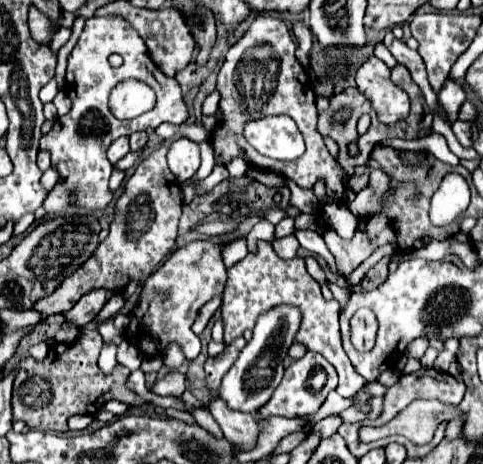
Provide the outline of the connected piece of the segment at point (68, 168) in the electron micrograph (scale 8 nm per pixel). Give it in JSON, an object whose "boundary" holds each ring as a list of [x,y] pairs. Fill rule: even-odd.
{"boundary":[[[103,16],[93,18],[85,22],[85,28],[75,44],[75,48],[69,54],[67,64],[67,76],[65,76],[65,92],[73,102],[73,108],[69,114],[55,120],[53,128],[41,136],[39,150],[45,150],[51,154],[51,168],[57,170],[59,180],[55,188],[47,194],[43,208],[47,216],[57,218],[65,210],[87,210],[87,212],[99,212],[105,210],[107,204],[113,200],[113,192],[109,190],[109,176],[111,176],[111,162],[107,160],[107,148],[113,140],[133,134],[137,130],[149,130],[157,128],[161,122],[181,124],[187,118],[187,108],[183,102],[183,94],[179,90],[177,80],[167,78],[155,62],[149,58],[147,46],[143,38],[119,16]],[[119,52],[123,56],[121,68],[111,68],[109,54]],[[127,78],[141,80],[149,84],[157,94],[157,104],[151,112],[141,114],[133,120],[119,120],[111,114],[107,106],[107,96],[117,86],[117,82],[123,82]]]}

